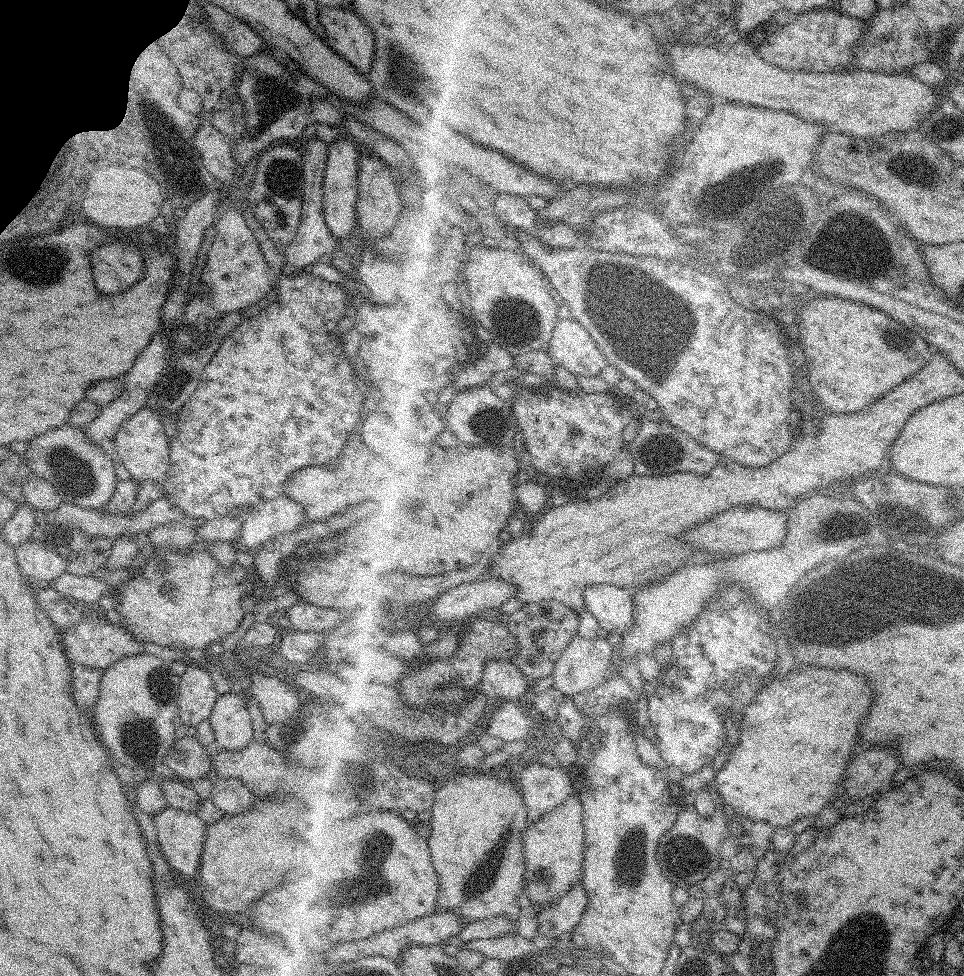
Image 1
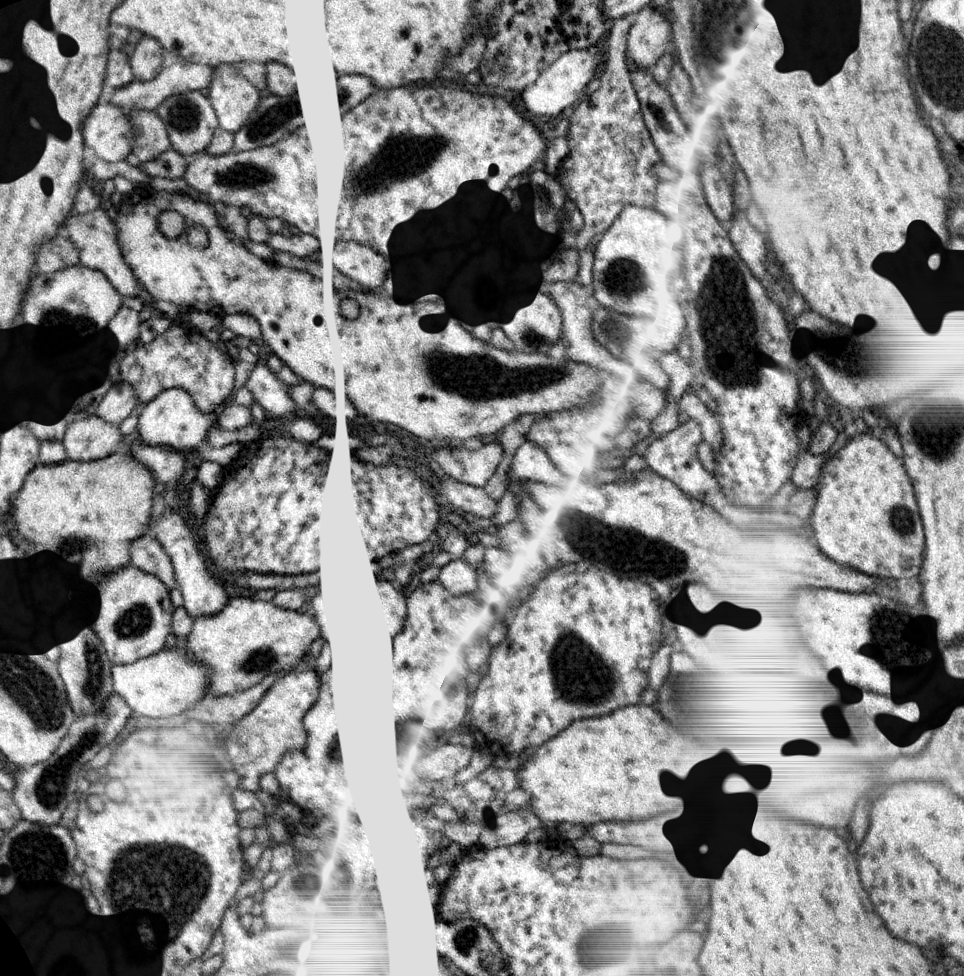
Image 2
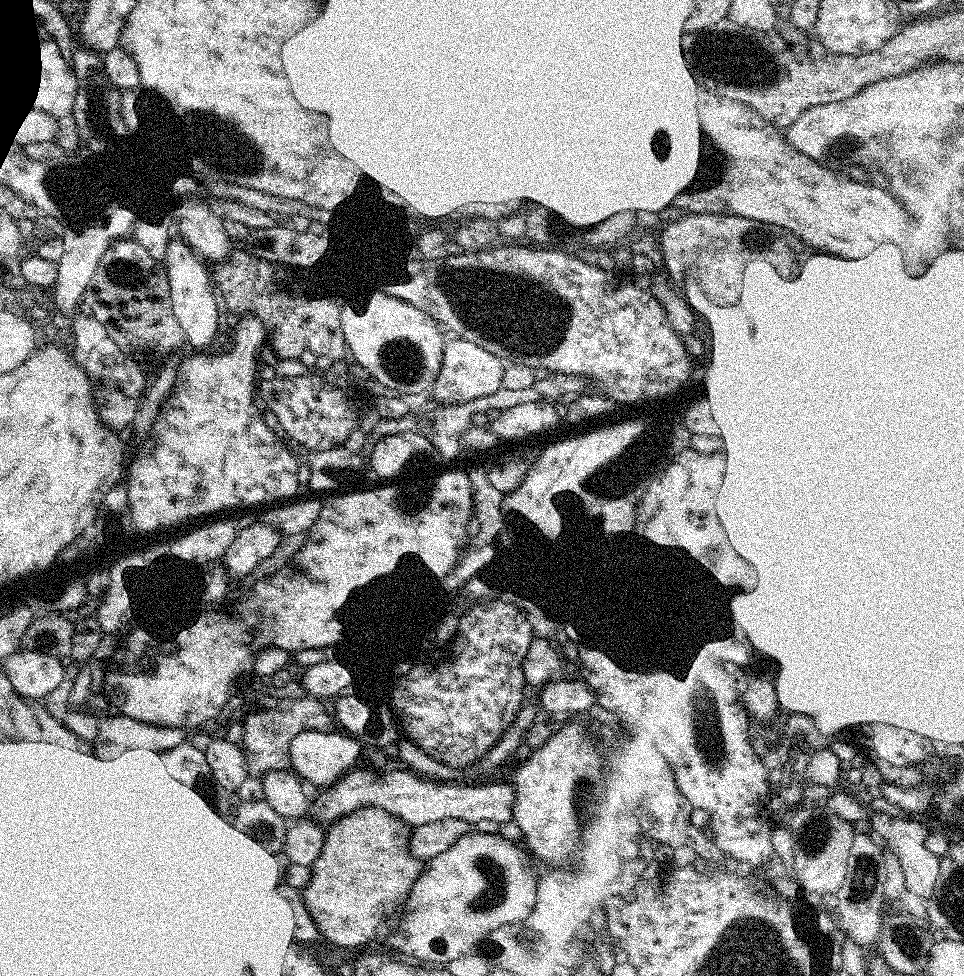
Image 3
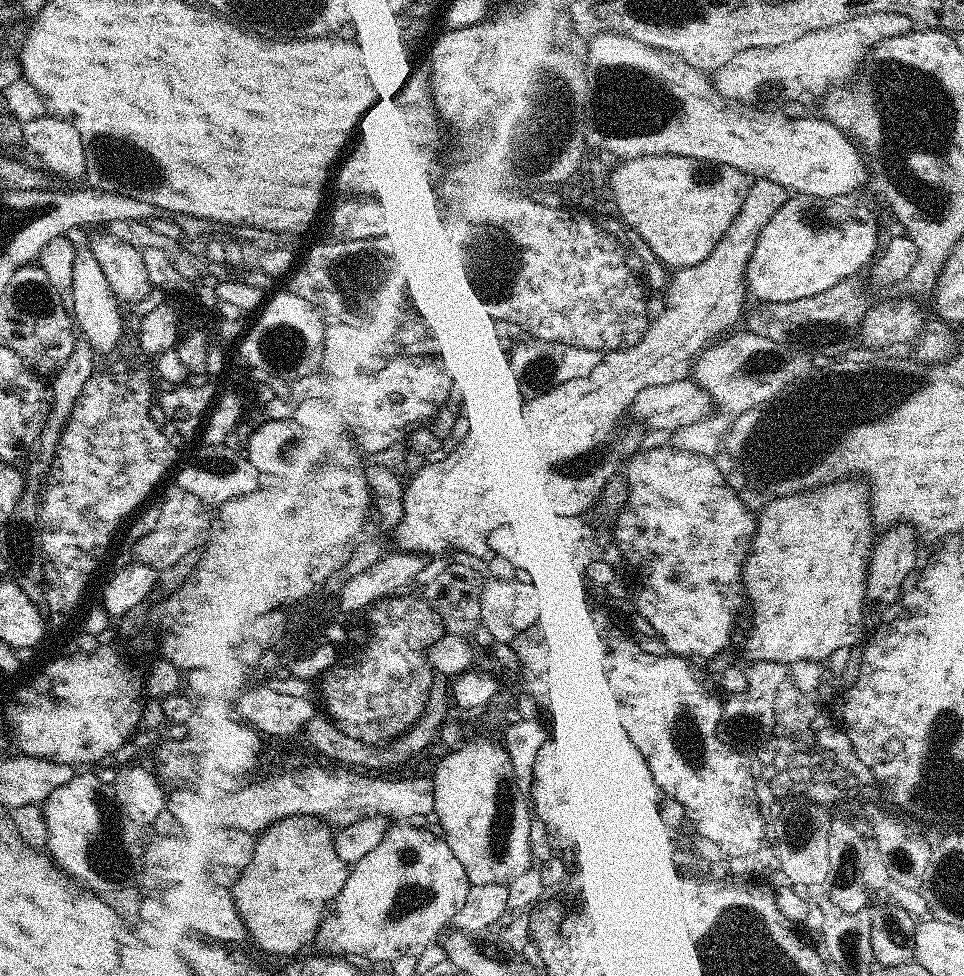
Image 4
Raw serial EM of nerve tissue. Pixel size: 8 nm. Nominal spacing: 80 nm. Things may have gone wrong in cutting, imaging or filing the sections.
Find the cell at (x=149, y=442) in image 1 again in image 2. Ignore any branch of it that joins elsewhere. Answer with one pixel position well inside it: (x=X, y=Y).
(x=232, y=98)

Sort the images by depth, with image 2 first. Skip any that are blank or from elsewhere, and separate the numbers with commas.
2, 3, 4, 1

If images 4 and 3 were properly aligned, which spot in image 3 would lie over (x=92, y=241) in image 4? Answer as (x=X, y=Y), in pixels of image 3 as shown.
(x=184, y=217)

